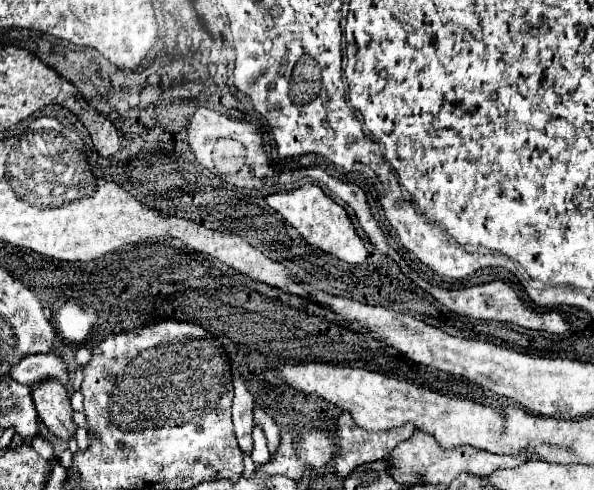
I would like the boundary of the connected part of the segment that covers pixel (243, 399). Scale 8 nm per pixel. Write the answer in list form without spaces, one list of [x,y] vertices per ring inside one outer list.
[[[236,364],[232,366],[234,372],[234,404],[232,404],[232,420],[234,420],[234,436],[238,440],[238,448],[244,454],[252,454],[252,428],[254,428],[254,400],[248,388],[244,386]]]

